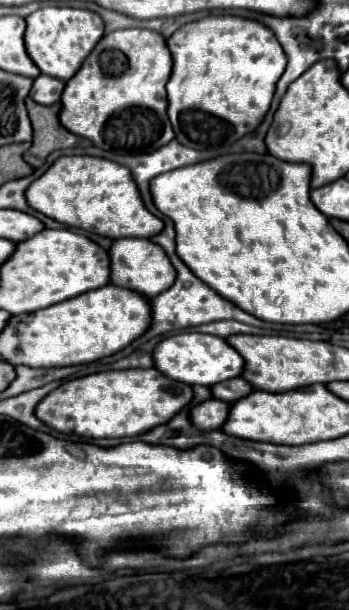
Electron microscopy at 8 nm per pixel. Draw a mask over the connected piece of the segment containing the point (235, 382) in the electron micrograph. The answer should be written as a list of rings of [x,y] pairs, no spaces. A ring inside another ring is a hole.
[[[232,378],[228,382],[218,382],[218,386],[210,388],[212,396],[226,402],[236,402],[252,392],[252,386],[244,378]]]

